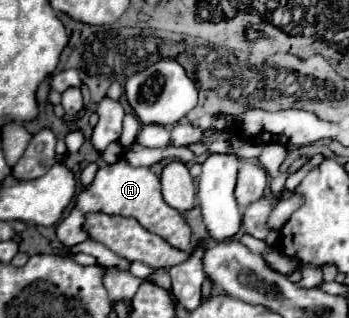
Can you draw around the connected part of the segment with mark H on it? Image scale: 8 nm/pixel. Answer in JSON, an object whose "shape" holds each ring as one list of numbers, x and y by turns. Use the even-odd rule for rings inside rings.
{"shape":[[123,158,111,166,99,168,93,184,87,190,79,192,75,206,71,208,68,217,57,225,56,236,63,246,77,246,87,240,83,224,85,224,85,215,91,212,135,218,145,230,165,238,173,248,183,252,191,250,191,228,185,216,163,200,157,176,149,168,133,168]]}

